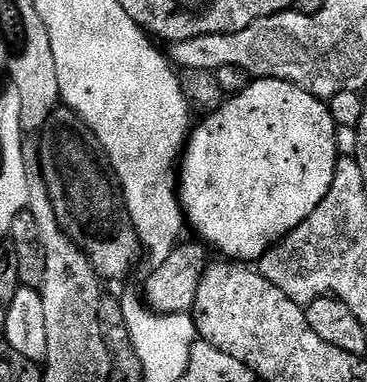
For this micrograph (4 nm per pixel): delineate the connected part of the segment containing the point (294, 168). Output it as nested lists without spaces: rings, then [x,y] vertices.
[[[264,78],[254,79],[245,87],[238,96],[230,96],[222,103],[220,108],[208,113],[201,125],[192,129],[187,143],[183,149],[183,159],[179,164],[179,199],[183,209],[183,215],[188,227],[198,232],[200,239],[210,249],[218,248],[222,257],[233,262],[257,262],[268,248],[274,244],[280,244],[289,233],[294,232],[301,223],[309,217],[327,198],[327,190],[331,190],[331,182],[335,178],[339,153],[337,151],[338,126],[329,112],[329,106],[320,96],[313,96],[307,90],[295,86],[286,80],[267,80]]]

